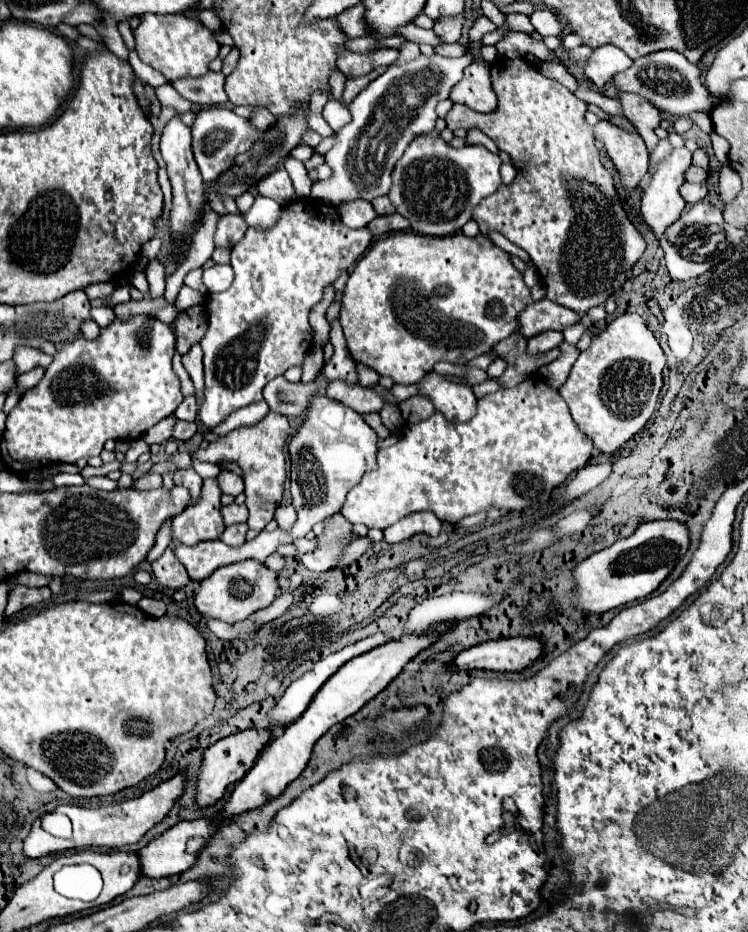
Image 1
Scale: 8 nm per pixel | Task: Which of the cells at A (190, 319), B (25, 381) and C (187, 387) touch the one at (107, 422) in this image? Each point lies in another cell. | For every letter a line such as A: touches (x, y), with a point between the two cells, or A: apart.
A: touches (174, 338)
B: touches (36, 384)
C: touches (177, 376)

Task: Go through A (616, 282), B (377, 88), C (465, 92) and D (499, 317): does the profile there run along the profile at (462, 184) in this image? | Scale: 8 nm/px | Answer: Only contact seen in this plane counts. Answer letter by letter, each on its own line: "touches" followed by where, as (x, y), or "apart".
A: touches (483, 199)
B: touches (398, 160)
C: apart
D: touches (435, 236)

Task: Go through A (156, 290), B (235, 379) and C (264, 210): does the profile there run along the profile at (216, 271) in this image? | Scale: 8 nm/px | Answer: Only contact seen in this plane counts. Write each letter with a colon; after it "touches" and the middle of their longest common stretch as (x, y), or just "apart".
A: apart
B: touches (229, 285)
C: apart

